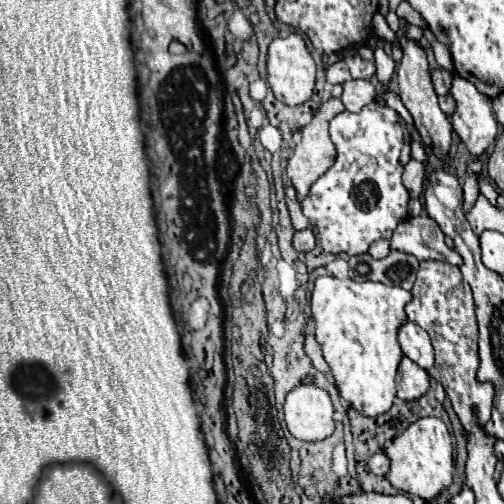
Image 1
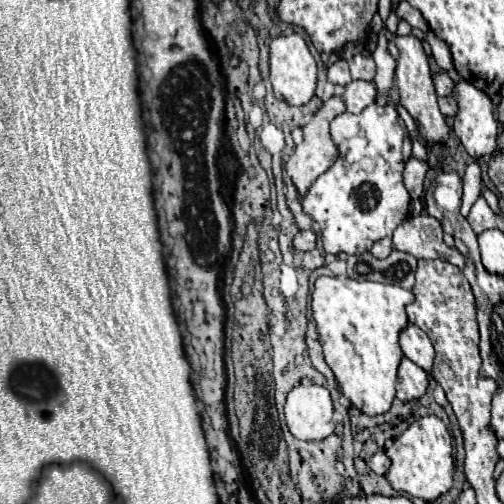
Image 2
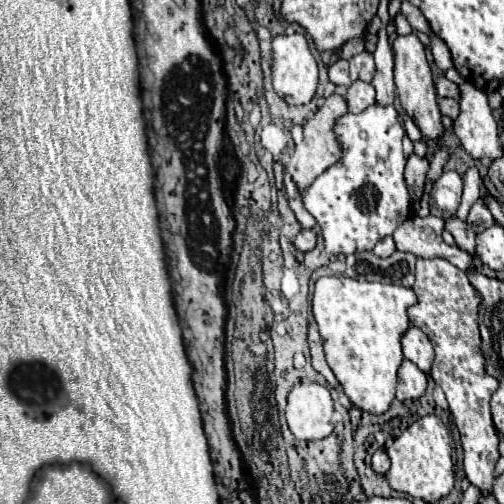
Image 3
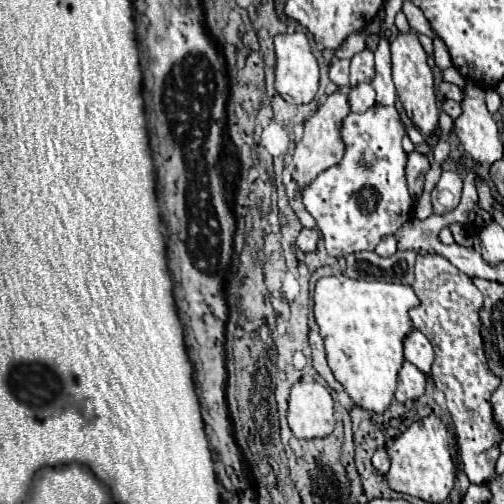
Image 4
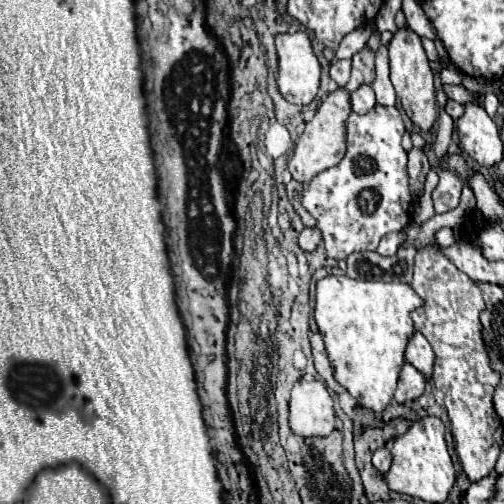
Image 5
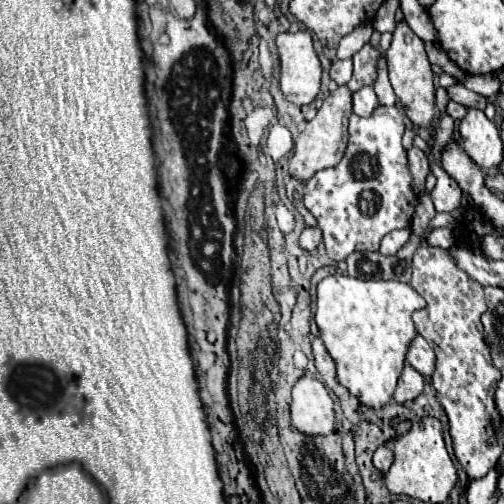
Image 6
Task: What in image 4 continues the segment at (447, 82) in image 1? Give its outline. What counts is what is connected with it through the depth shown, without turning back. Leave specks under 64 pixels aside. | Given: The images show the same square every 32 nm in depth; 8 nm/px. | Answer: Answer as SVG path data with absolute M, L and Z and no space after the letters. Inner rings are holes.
M442 82L440 84L440 94L444 94L446 98L452 98L456 102L462 102L464 96L466 96L460 86L454 86L454 84L448 84L448 82Z

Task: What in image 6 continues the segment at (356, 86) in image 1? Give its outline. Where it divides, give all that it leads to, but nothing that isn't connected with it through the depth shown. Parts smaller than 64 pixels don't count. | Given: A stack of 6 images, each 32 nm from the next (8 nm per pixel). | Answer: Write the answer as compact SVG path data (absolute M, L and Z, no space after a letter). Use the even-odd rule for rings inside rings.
M364 86L358 92L354 92L352 102L354 102L354 114L358 116L370 116L378 108L378 96L370 86Z

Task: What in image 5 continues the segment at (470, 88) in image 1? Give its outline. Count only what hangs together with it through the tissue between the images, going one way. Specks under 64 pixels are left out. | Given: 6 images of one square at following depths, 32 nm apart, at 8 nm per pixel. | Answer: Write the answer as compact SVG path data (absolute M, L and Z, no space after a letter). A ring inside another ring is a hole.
M470 102L464 108L466 112L456 126L462 150L478 166L496 166L502 160L502 140L498 134L498 126L478 104Z

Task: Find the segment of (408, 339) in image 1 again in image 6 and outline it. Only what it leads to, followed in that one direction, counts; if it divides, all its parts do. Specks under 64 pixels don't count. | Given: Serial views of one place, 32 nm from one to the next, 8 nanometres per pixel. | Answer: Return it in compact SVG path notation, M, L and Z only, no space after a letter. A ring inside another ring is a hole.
M422 336L414 338L414 342L410 344L410 350L406 354L406 360L424 378L430 378L432 372L434 372L434 368L436 368L436 356L434 356L432 348L428 346L428 342Z

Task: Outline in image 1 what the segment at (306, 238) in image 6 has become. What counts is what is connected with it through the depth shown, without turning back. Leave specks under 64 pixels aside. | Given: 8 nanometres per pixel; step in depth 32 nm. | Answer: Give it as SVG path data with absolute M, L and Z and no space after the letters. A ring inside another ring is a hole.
M306 228L306 230L300 230L300 232L294 234L294 242L292 244L294 244L294 248L298 252L308 252L308 250L314 248L314 242L316 242L314 232L310 228Z

